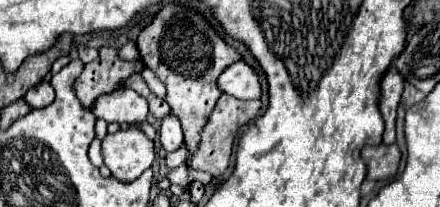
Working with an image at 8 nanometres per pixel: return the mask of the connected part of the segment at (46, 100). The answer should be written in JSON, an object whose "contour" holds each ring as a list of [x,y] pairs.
{"contour":[[[41,81],[41,83],[37,83],[35,87],[31,87],[31,89],[25,93],[23,99],[27,101],[27,105],[29,105],[31,109],[43,109],[43,107],[47,107],[47,105],[53,103],[53,97],[55,97],[53,87],[51,87],[49,83]]]}

